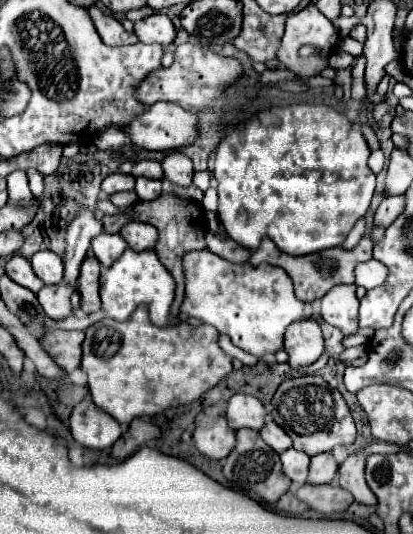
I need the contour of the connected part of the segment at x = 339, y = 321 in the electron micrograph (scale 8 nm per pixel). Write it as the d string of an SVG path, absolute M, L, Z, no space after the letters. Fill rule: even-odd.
M335 285L321 297L321 317L345 335L357 331L357 309L359 301L355 297L355 285Z

